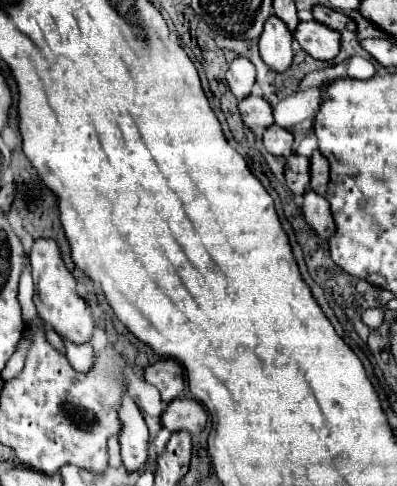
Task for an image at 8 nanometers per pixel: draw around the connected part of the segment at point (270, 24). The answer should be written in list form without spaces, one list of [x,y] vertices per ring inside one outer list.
[[[268,17],[264,23],[264,31],[258,39],[258,49],[262,61],[276,73],[284,73],[290,69],[294,53],[292,53],[292,33],[278,17]]]

